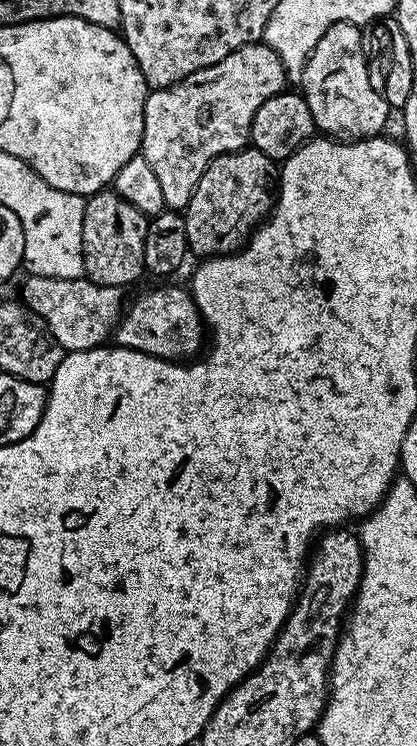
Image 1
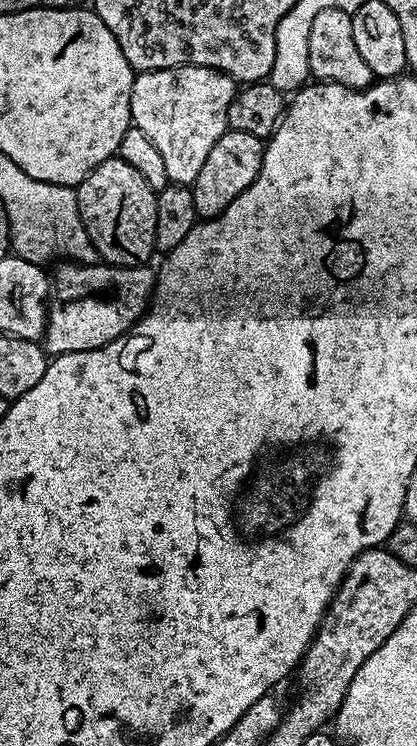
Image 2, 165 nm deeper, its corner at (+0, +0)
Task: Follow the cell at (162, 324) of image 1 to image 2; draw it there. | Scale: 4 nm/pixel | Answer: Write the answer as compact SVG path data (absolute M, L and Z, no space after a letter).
M64 262L50 284L48 327L42 347L53 357L71 352L98 350L119 341L148 311L156 287L156 272L148 266L117 268L115 264Z

